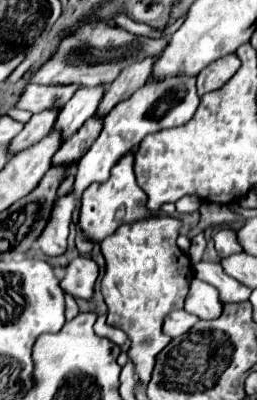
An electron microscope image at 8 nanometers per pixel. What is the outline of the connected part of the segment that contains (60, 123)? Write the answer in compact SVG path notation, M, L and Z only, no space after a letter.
M85 87L77 89L77 93L69 99L69 103L61 109L55 129L63 129L63 137L73 135L89 117L95 115L99 101L103 97L103 87Z

